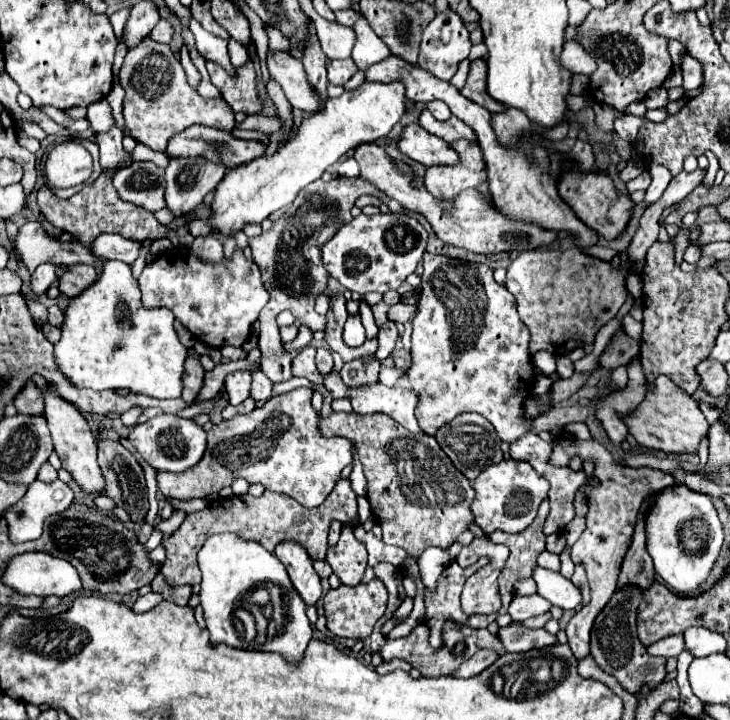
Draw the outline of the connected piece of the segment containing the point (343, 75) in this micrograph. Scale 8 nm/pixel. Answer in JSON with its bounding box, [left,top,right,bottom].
[327,57,357,85]

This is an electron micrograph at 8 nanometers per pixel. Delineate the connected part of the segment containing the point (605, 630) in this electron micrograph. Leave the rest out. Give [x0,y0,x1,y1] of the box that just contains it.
[591,589,667,693]

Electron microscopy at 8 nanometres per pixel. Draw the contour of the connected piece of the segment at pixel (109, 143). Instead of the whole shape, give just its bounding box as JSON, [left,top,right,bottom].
[97,125,133,173]

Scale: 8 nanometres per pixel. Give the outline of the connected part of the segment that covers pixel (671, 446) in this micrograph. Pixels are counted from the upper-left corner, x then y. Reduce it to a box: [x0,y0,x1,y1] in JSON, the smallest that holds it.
[623,377,709,453]

